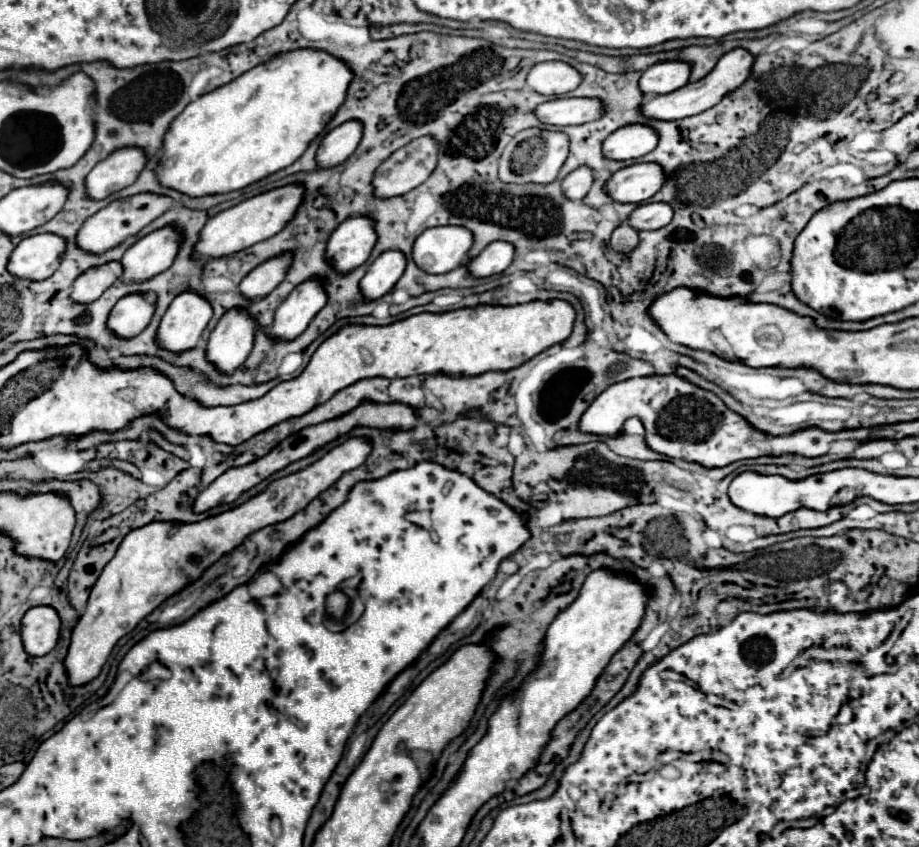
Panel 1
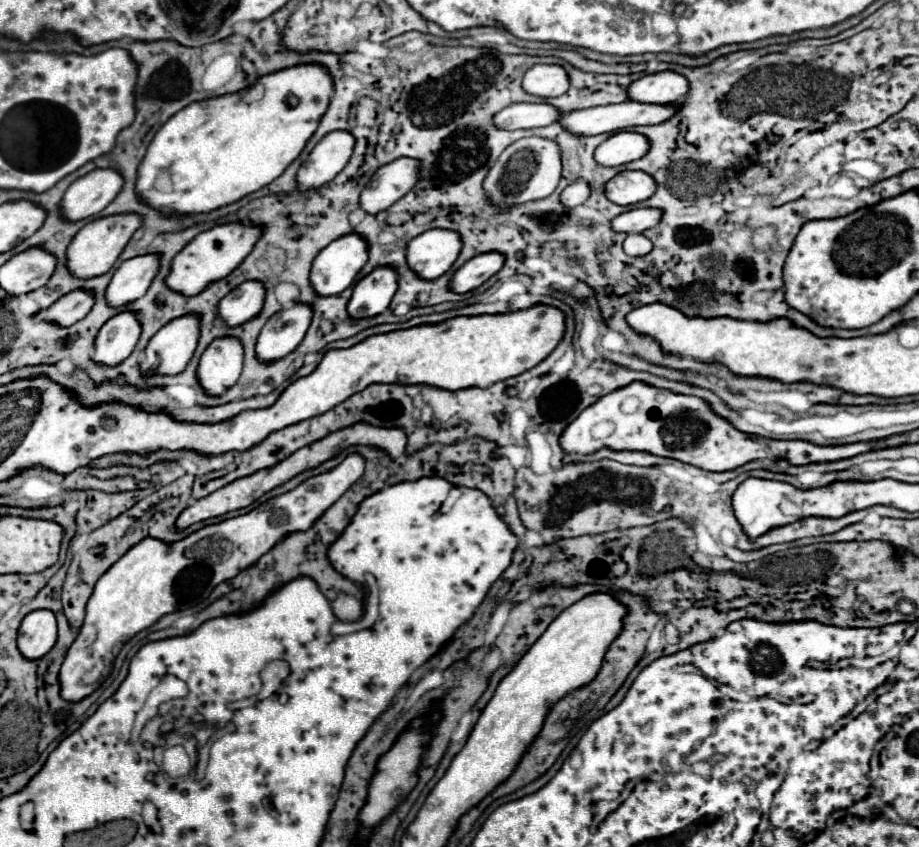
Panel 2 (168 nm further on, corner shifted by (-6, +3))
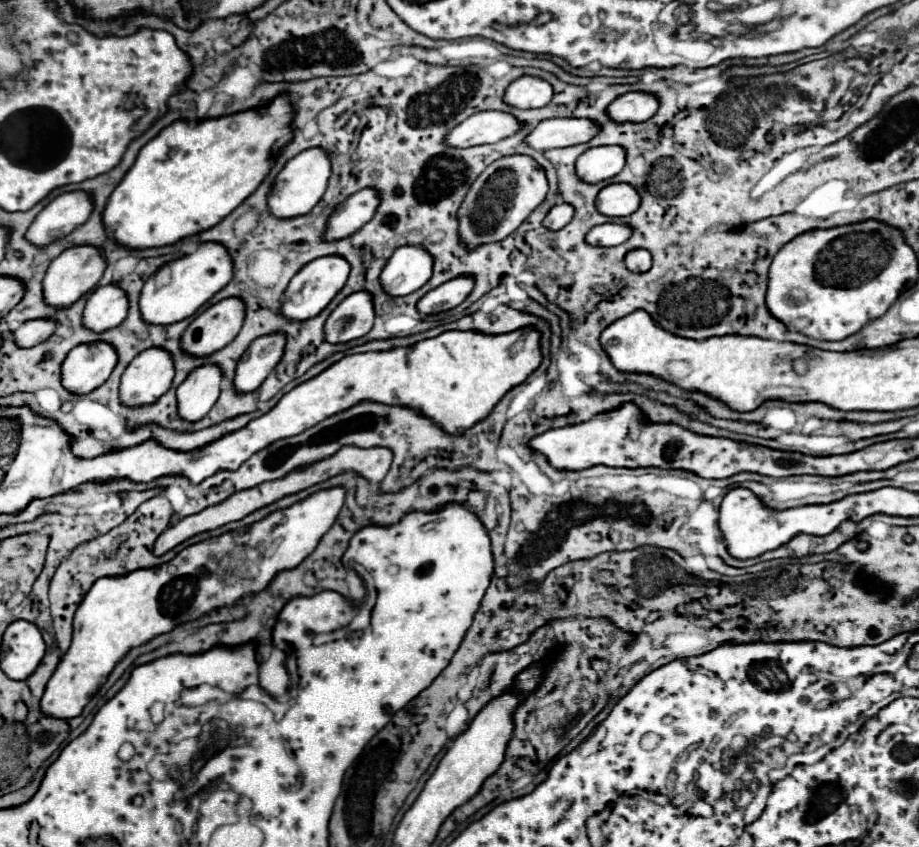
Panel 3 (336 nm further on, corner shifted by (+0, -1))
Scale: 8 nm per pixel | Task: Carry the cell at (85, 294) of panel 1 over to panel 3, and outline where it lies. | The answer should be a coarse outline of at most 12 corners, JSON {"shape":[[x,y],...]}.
{"shape":[[34,319],[14,331],[18,347],[34,347],[56,329],[54,321]]}

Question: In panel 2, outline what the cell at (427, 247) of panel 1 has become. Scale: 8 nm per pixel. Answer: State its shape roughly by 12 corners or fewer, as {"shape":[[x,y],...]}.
{"shape":[[430,229],[408,243],[422,279],[444,275],[462,251],[460,233]]}

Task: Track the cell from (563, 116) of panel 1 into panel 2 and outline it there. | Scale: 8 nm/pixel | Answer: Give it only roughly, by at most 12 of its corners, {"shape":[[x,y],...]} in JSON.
{"shape":[[514,103],[496,113],[502,129],[558,123],[548,103]]}

